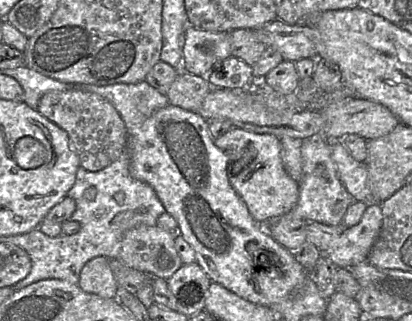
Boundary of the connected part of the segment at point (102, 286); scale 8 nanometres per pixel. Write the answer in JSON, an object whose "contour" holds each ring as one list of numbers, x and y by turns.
{"contour":[[98,256,89,260,79,276,79,287,86,293,105,299,117,297,117,282,109,265,109,259]]}

